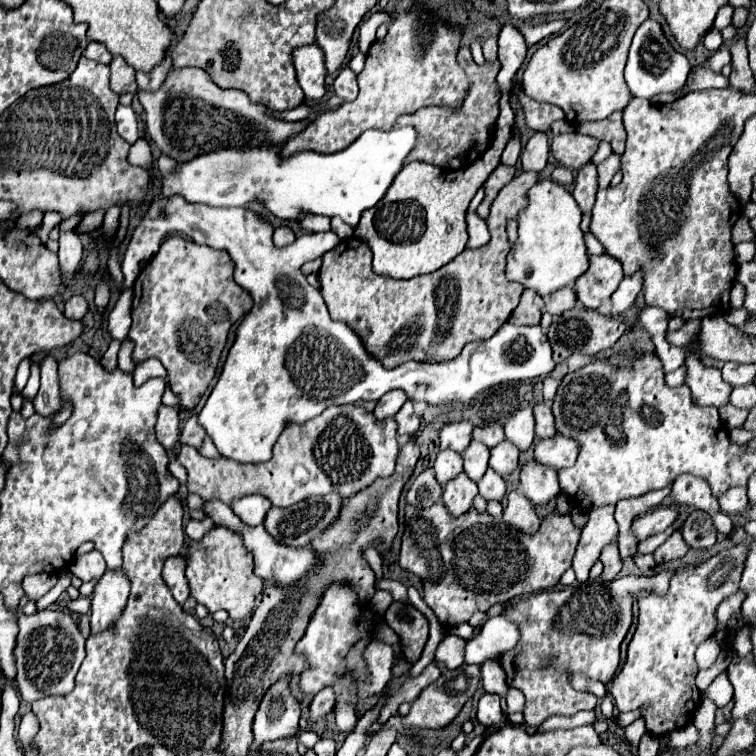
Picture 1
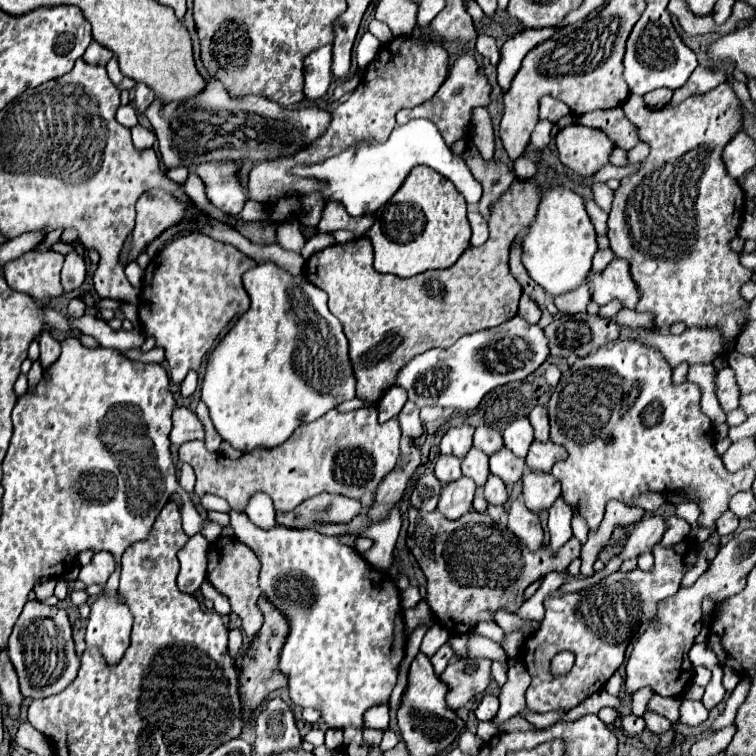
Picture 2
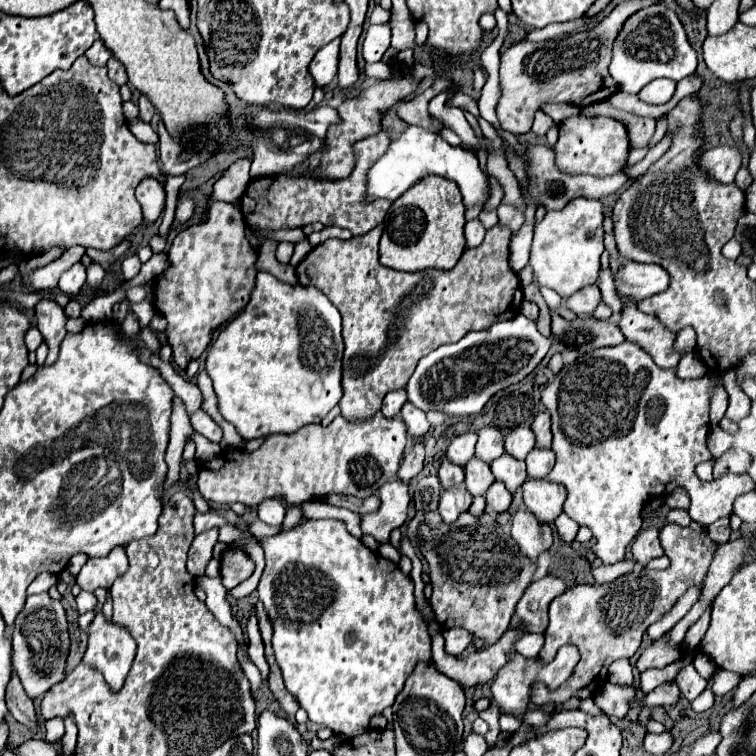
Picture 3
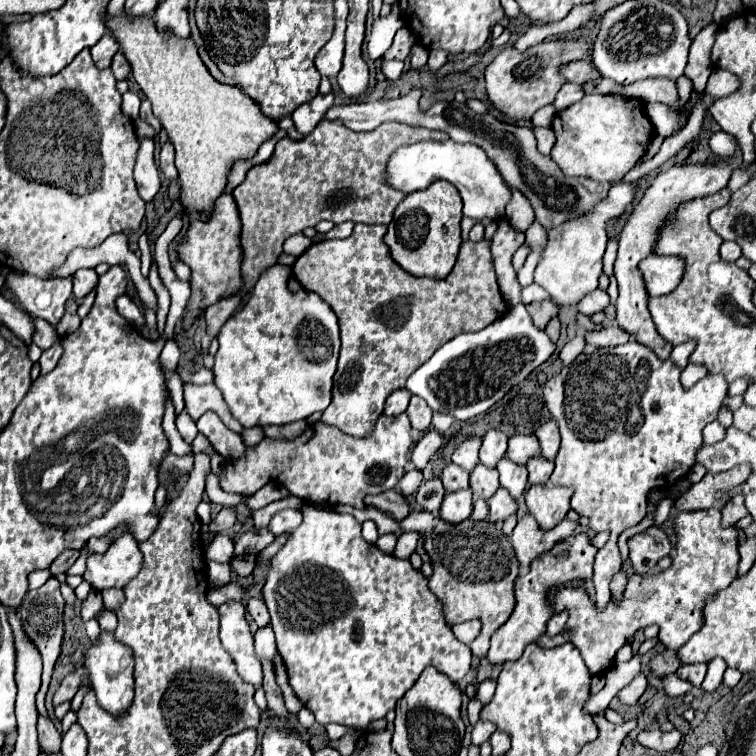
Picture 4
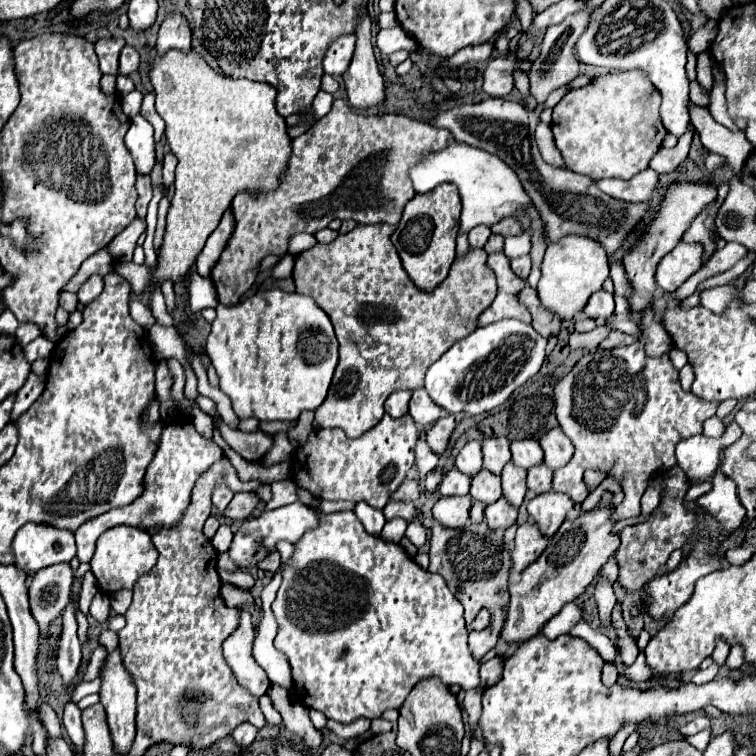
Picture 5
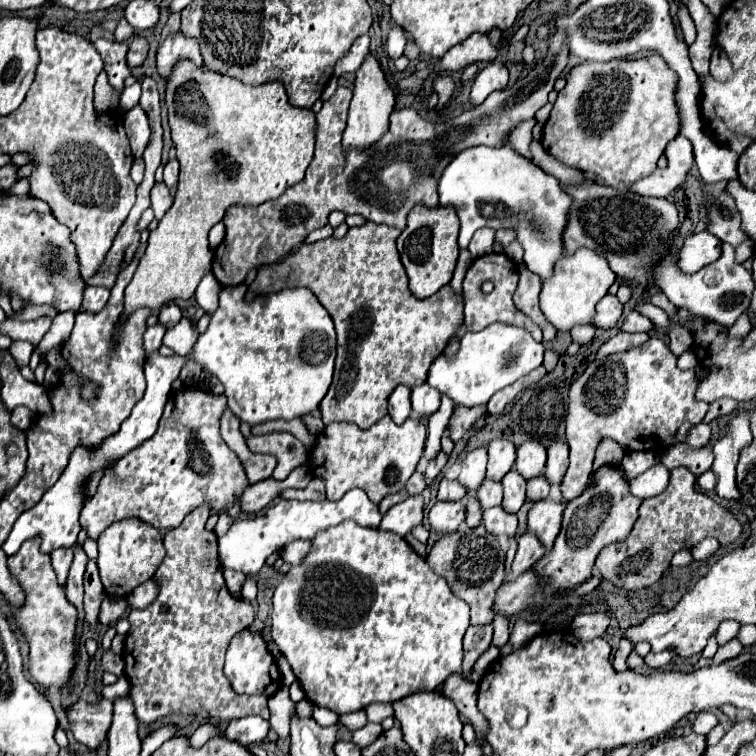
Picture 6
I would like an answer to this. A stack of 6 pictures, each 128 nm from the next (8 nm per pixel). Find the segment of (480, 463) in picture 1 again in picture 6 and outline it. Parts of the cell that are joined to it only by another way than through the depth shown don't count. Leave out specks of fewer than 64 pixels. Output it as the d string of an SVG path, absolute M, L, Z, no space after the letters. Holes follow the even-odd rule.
M484 480L484 484L476 492L476 498L478 498L482 510L500 506L500 502L502 502L502 484L494 482L494 480Z

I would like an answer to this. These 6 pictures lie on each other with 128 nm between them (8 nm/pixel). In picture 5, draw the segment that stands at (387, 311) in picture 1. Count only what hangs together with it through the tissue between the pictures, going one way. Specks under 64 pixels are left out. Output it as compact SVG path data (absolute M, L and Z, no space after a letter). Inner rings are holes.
M358 224L354 230L350 230L348 234L340 234L334 242L330 244L316 244L312 246L310 250L304 250L300 254L294 256L294 270L292 270L292 278L294 278L294 284L296 284L296 292L298 294L308 294L314 298L314 302L330 316L332 324L334 324L334 330L336 330L336 338L340 342L340 362L336 366L336 372L334 372L334 378L332 378L332 384L330 384L330 390L328 390L328 396L326 400L322 402L322 406L316 410L316 418L314 418L314 428L328 428L328 426L336 426L336 428L342 428L346 432L348 438L358 438L362 436L362 432L374 428L380 418L384 416L384 402L386 398L396 392L396 390L418 390L418 388L424 388L424 374L426 370L430 368L432 362L436 362L454 342L462 340L464 336L468 336L470 332L476 330L476 316L494 300L496 296L496 276L494 272L486 266L486 252L484 250L470 250L464 258L456 258L452 268L450 268L450 274L448 278L434 290L434 292L420 292L414 282L410 280L410 276L404 272L402 268L402 262L400 262L400 256L394 248L394 244L390 242L390 236L394 232L394 226L388 226L388 224Z

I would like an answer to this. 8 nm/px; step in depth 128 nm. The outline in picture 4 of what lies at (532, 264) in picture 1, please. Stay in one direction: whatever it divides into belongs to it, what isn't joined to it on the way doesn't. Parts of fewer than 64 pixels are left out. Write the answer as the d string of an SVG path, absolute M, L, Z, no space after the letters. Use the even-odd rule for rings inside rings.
M612 182L608 190L608 198L602 200L584 220L572 220L568 224L560 224L560 228L552 228L548 232L548 246L540 264L536 266L534 282L542 286L554 304L558 306L576 306L588 292L598 288L598 278L602 274L602 256L606 252L606 220L618 214L624 214L626 208L636 198L638 184L636 182Z

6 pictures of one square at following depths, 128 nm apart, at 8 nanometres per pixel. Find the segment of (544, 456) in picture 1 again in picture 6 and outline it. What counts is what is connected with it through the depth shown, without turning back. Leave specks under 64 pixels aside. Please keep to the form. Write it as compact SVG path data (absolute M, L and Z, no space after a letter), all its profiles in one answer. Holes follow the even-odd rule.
M538 476L536 480L528 480L528 490L526 490L526 498L530 502L538 502L542 498L548 496L548 490L550 490L550 484L544 476Z

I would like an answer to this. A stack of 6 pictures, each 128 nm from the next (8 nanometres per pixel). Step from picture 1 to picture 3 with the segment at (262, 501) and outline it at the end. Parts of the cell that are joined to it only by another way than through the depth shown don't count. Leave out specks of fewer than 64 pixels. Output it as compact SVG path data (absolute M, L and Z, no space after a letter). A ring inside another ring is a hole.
M264 500L258 504L258 518L266 524L272 524L272 526L280 526L286 518L286 508L276 502L276 500Z

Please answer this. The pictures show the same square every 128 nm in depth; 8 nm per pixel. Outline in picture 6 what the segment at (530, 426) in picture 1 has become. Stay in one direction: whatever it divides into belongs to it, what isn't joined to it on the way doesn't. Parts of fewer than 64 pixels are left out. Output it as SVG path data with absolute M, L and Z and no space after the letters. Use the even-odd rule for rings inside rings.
M524 442L518 446L516 470L526 478L542 476L546 464L546 448L540 442Z

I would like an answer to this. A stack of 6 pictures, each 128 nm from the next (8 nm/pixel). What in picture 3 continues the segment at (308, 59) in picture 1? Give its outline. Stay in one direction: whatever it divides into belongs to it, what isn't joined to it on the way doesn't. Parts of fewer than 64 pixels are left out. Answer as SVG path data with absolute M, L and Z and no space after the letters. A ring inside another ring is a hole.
M334 38L332 42L328 42L326 46L322 46L312 64L310 64L310 74L316 82L316 86L326 86L332 82L332 78L336 76L338 70L338 46L340 46L340 38Z

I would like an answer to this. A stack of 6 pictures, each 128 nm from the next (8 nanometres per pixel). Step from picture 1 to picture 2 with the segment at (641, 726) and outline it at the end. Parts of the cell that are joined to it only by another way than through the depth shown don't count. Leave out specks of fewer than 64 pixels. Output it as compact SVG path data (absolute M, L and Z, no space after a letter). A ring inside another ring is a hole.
M650 686L640 688L640 690L634 692L634 696L632 696L632 712L634 712L636 716L642 716L642 714L644 714L644 710L646 710L648 700L652 698L652 694L654 694L654 690L652 690Z

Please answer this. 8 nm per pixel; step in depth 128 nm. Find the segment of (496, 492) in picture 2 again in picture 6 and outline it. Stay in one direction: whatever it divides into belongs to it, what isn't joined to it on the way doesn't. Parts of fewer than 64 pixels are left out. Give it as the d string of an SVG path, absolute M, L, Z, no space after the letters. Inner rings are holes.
M496 506L496 508L484 510L482 524L484 524L488 534L514 538L516 536L516 528L518 528L518 518L516 518L516 514L504 512L502 506Z

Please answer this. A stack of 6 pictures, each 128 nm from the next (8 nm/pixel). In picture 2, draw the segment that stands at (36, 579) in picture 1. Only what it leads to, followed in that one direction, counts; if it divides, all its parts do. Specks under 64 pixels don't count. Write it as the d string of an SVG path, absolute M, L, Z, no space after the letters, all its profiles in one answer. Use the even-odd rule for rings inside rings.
M42 578L34 584L34 592L40 600L46 600L54 594L54 586L56 586L56 580L54 578Z

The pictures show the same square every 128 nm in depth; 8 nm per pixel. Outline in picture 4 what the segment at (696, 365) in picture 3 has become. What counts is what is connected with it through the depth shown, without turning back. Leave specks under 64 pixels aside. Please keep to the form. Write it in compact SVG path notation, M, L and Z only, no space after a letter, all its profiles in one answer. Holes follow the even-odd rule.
M688 364L684 370L682 370L682 376L680 376L680 382L684 388L692 388L698 380L702 380L707 375L707 370L704 370L702 366L696 366L696 364Z

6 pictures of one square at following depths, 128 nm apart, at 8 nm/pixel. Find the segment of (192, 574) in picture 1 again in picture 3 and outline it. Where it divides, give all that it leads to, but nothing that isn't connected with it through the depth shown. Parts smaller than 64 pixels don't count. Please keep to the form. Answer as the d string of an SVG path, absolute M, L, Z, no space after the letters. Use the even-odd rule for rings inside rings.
M226 548L220 560L220 572L222 572L222 584L230 590L254 572L254 562L242 550ZM252 612L252 616L250 616L250 622L246 624L246 638L248 638L250 660L258 666L264 684L268 684L270 668L268 668L268 662L266 662L266 656L264 656L264 642L262 642L262 638L260 638L260 632L258 632L258 620L256 620L254 612Z

